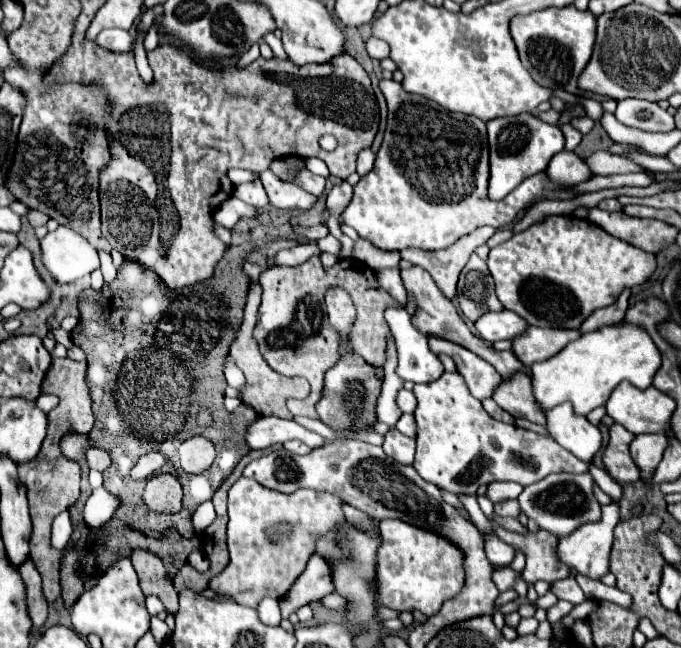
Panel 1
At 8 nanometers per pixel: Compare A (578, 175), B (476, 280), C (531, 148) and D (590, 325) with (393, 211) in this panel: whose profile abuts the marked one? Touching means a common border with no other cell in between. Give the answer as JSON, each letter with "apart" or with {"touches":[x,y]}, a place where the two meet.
{"A":{"touches":[554,183]},"B":"apart","C":{"touches":[488,173]},"D":"apart"}

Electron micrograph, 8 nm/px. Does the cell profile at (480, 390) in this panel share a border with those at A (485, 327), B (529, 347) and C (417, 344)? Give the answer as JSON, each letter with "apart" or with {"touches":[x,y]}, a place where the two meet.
{"A":"apart","B":"apart","C":{"touches":[429,348]}}

